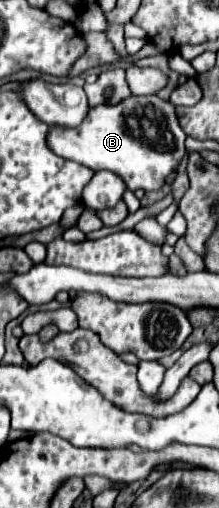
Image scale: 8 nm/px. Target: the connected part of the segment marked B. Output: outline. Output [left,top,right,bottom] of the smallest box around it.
[48,96,186,192]

